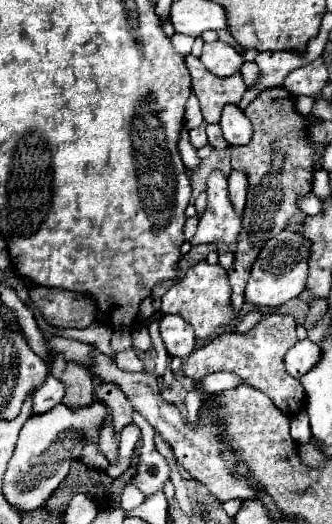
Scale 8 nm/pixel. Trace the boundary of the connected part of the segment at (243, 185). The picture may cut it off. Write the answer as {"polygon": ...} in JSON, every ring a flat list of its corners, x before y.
{"polygon":[[231,170,229,178,229,200,233,204,233,208,237,210,237,216,243,218,243,210,245,210,245,202,247,202,247,174,243,170]]}

